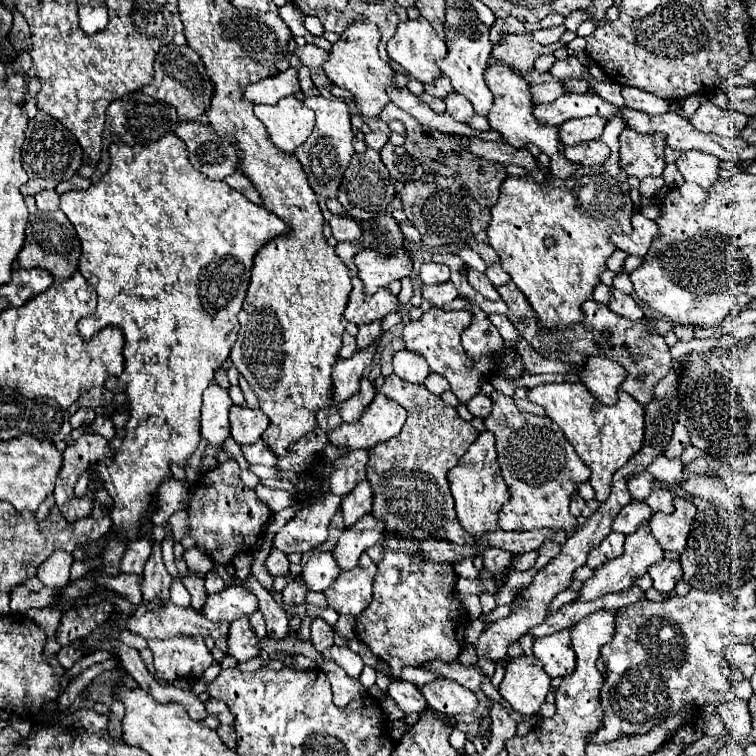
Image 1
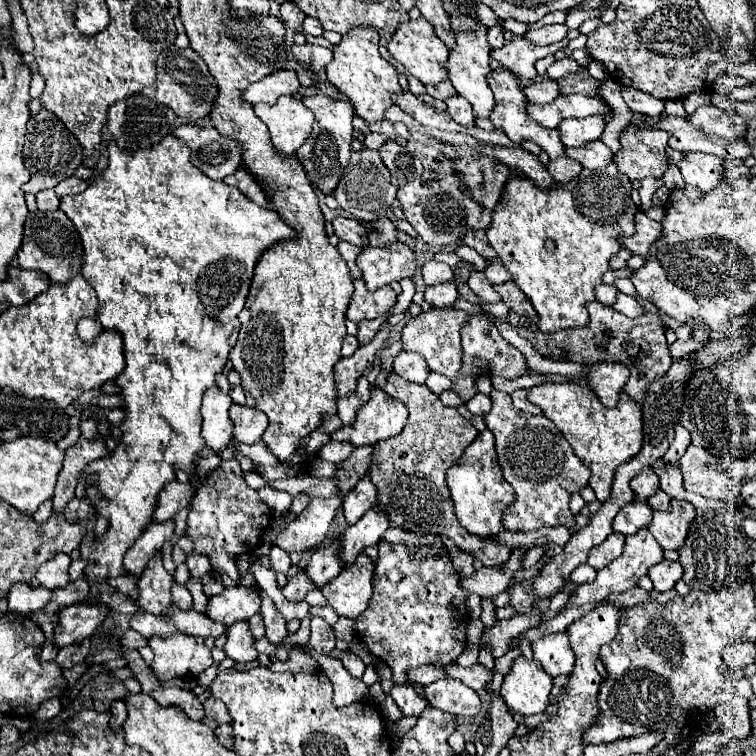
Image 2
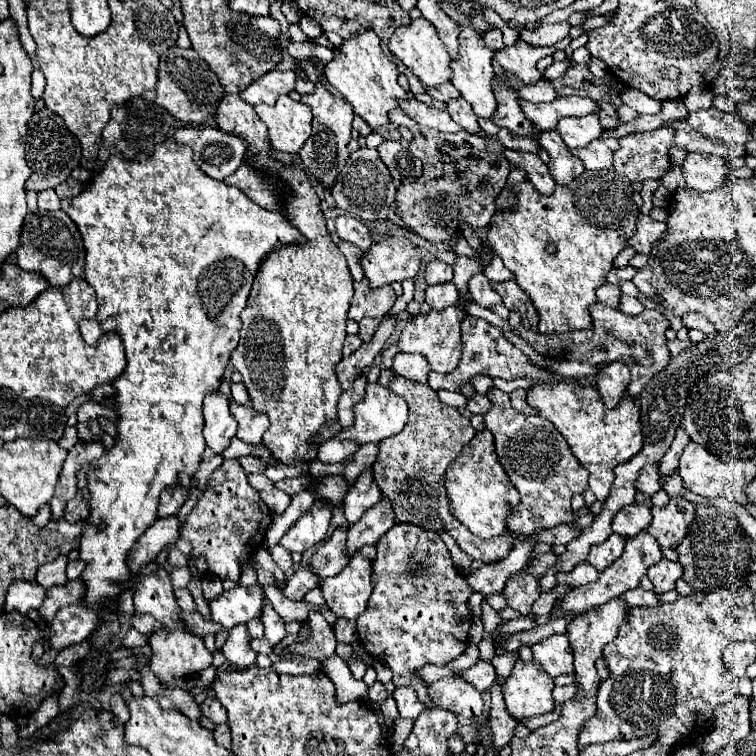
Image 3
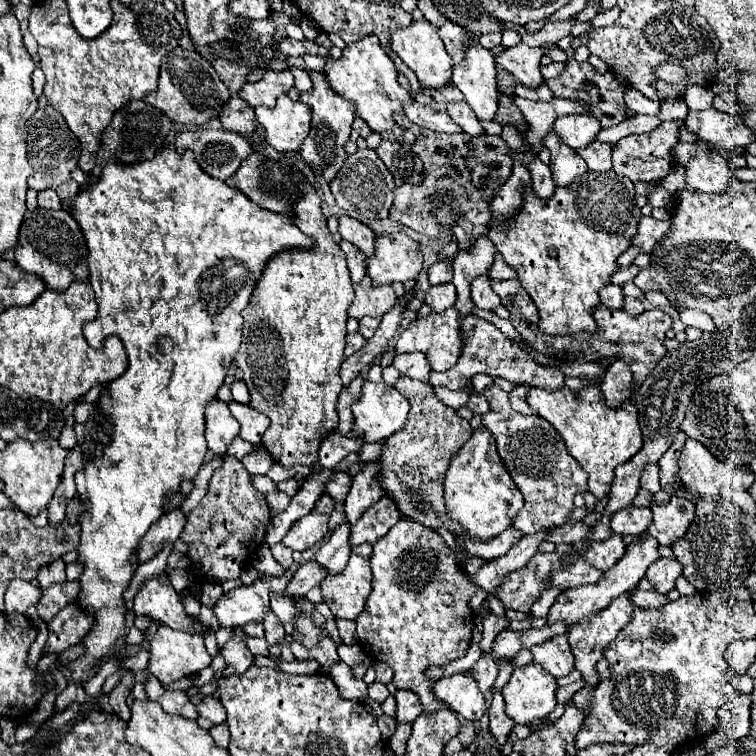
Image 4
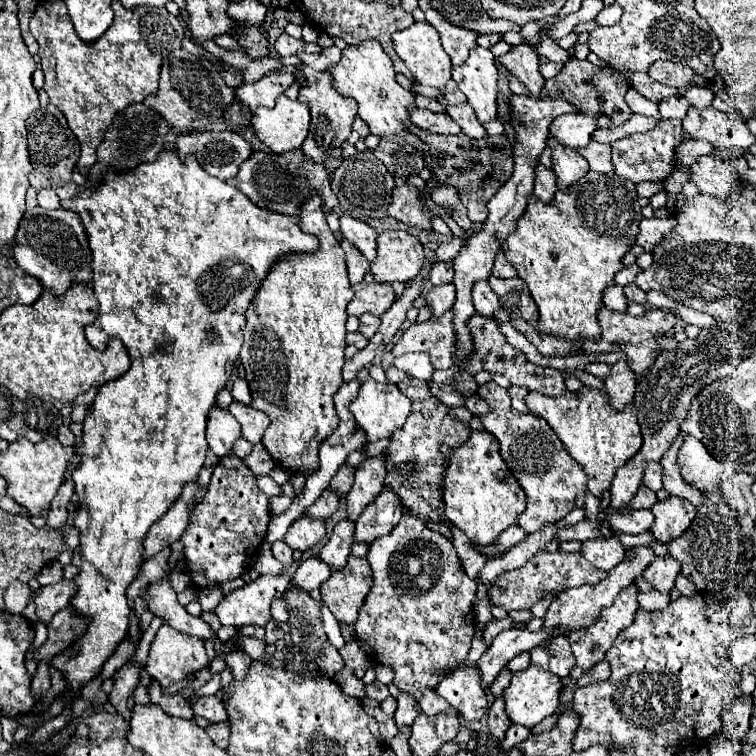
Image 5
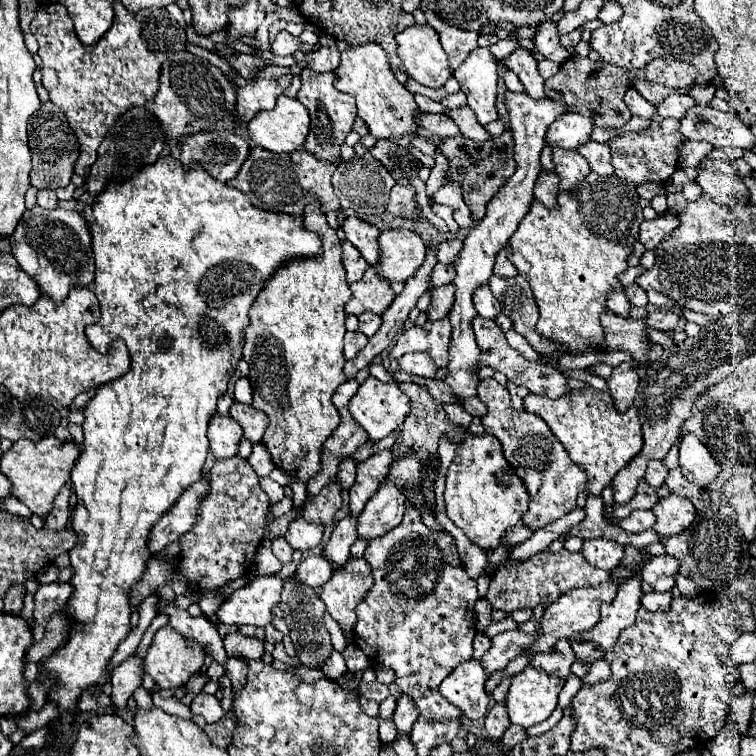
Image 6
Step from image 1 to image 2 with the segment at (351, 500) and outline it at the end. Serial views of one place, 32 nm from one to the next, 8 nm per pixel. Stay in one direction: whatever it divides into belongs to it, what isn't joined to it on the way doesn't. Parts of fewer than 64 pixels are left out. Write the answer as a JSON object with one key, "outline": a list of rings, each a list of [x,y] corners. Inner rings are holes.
{"outline":[[[368,474],[362,476],[346,496],[342,496],[342,510],[348,524],[356,524],[362,518],[362,514],[374,506],[376,506],[376,486],[372,484]]]}

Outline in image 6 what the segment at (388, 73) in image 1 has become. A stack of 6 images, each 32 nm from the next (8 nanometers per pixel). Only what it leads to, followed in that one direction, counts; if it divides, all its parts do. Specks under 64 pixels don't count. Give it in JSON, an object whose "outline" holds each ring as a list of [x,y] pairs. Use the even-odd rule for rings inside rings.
{"outline":[[[378,44],[368,46],[348,46],[342,52],[340,66],[336,70],[336,88],[342,92],[348,92],[356,98],[358,106],[358,118],[362,118],[370,134],[376,140],[386,140],[394,136],[410,136],[416,134],[416,114],[420,114],[420,108],[416,108],[414,94],[410,94],[392,74],[388,66],[388,56]]]}

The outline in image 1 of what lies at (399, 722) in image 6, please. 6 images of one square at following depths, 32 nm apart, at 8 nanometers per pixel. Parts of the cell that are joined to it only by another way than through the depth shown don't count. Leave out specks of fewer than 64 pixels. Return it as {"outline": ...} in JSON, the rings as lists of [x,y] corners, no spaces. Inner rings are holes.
{"outline":[[[392,682],[388,688],[388,694],[396,700],[396,704],[404,714],[412,714],[412,712],[420,714],[428,706],[426,700],[422,698],[422,692],[410,682]]]}

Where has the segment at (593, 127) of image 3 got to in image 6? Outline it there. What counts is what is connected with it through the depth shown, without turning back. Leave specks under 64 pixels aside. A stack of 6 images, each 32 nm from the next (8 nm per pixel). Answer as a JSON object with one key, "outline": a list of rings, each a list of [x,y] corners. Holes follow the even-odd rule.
{"outline":[[[562,114],[558,116],[546,134],[546,144],[548,146],[560,146],[566,150],[576,150],[580,144],[586,144],[590,140],[594,124],[588,120],[588,116],[580,114]]]}

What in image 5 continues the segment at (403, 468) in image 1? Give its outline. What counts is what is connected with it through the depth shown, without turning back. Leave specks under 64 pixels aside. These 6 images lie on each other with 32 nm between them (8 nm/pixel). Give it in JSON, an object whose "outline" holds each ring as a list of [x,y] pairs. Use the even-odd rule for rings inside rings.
{"outline":[[[408,380],[408,382],[400,382],[398,388],[402,394],[406,394],[412,400],[412,412],[406,418],[400,432],[394,432],[392,444],[386,448],[388,454],[386,484],[392,484],[392,488],[396,488],[400,496],[404,496],[406,510],[416,512],[416,516],[420,516],[422,520],[430,518],[434,522],[440,522],[444,518],[444,504],[440,502],[440,490],[438,490],[438,484],[444,478],[444,460],[440,454],[440,446],[448,444],[452,448],[458,448],[468,438],[470,426],[452,420],[448,408],[430,394],[426,382]],[[404,460],[416,460],[416,464],[420,464],[416,472],[416,480],[412,480],[412,476],[408,476],[408,480],[396,480],[396,476],[392,476],[392,468],[396,468],[396,464],[402,464]],[[512,526],[512,528],[504,530],[504,532],[500,534],[500,540],[496,540],[498,544],[492,544],[492,548],[480,548],[480,546],[478,546],[478,550],[484,552],[486,556],[504,554],[504,552],[508,552],[512,546],[520,544],[522,540],[526,540],[526,536],[528,536],[526,530],[522,530],[522,528],[518,528],[518,526]]]}

